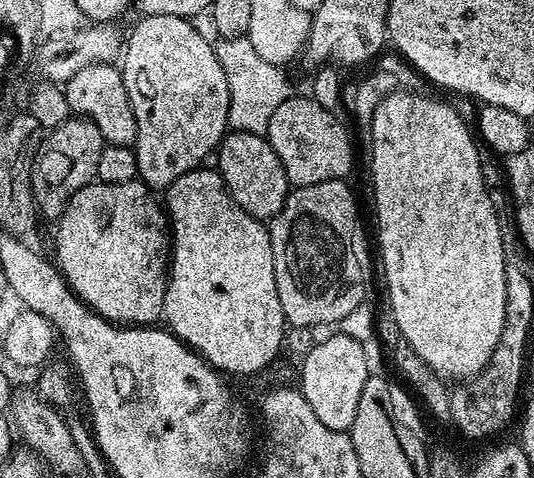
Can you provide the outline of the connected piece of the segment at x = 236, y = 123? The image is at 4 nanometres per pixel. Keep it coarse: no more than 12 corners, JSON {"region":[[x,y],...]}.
{"region":[[247,35],[221,39],[229,127],[265,135],[293,95],[287,71],[258,58]]}

